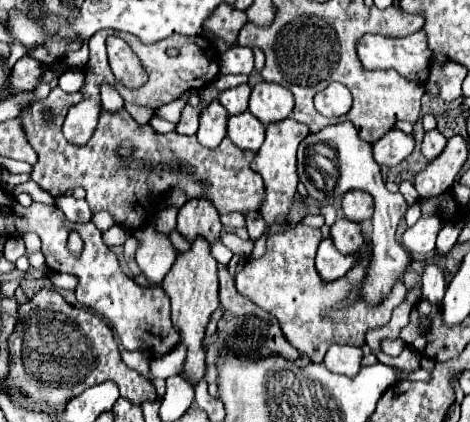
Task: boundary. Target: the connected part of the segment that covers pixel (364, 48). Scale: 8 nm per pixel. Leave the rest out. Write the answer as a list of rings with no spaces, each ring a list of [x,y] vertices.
[[[416,31],[408,37],[386,37],[380,33],[366,33],[362,39],[358,39],[358,57],[360,63],[366,69],[394,69],[402,77],[406,77],[412,83],[424,85],[430,75],[430,63],[432,63],[432,51],[428,47],[426,31]]]

